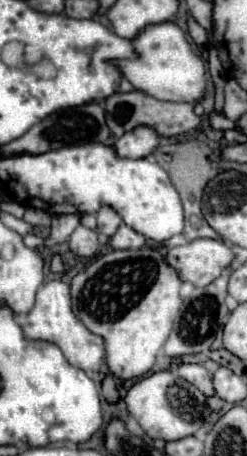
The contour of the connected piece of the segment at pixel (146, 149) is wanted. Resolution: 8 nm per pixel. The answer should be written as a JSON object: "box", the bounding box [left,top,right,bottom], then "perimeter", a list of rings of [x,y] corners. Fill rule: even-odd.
{"box":[113,126,161,158],"perimeter":[[[139,126],[139,128],[123,134],[113,146],[117,148],[117,152],[121,152],[121,156],[145,158],[155,152],[155,148],[159,146],[159,140],[161,140],[161,136],[153,128]]]}

